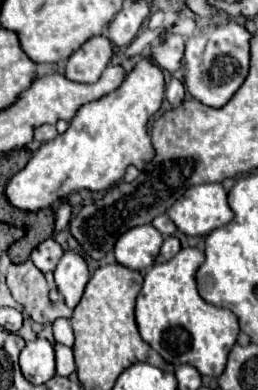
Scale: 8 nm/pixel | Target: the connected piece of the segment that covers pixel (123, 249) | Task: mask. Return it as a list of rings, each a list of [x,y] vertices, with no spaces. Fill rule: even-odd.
[[[144,224],[122,234],[114,246],[114,254],[122,266],[144,272],[154,264],[162,242],[162,234],[152,224]]]

